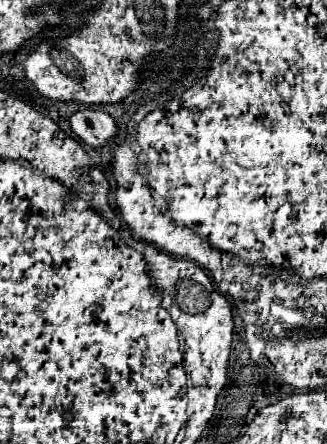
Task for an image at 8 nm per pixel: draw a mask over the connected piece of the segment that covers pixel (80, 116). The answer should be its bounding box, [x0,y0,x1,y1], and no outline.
[69,106,117,146]

